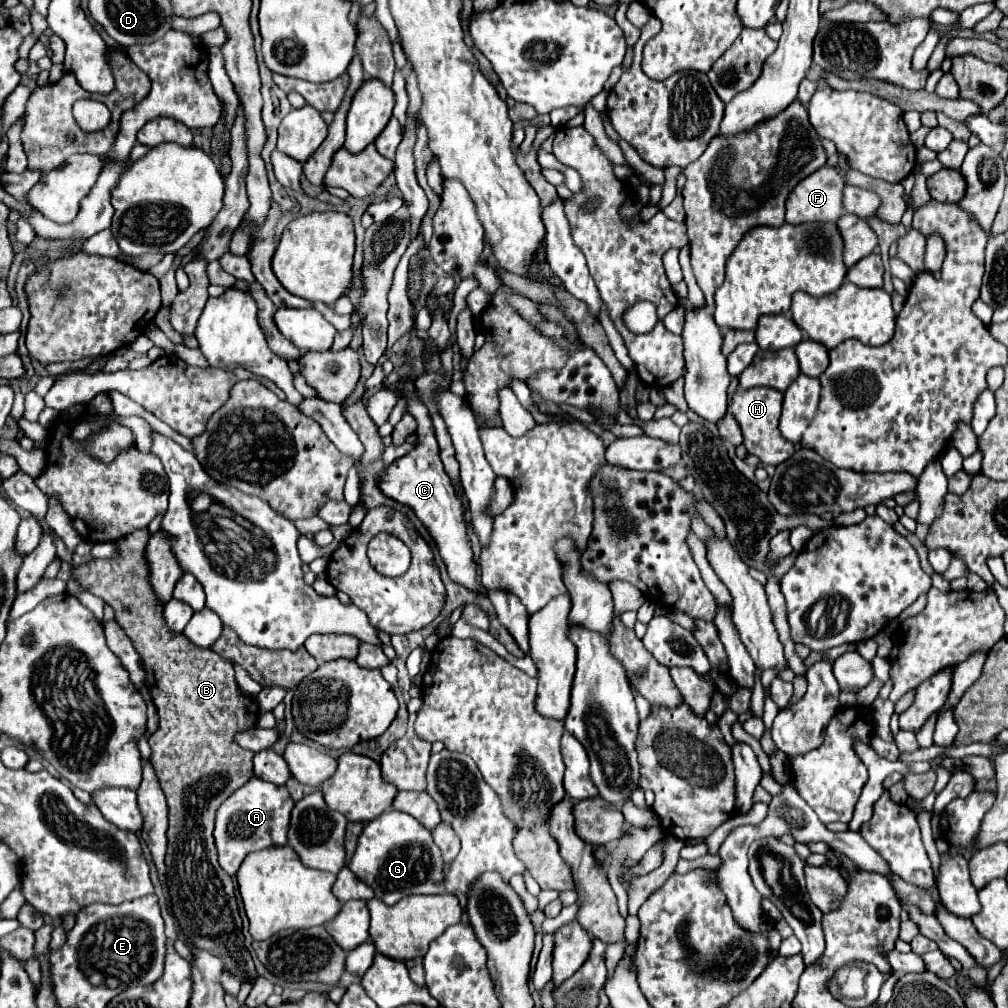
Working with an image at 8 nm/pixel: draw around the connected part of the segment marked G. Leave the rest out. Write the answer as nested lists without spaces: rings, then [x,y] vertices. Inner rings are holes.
[[[387,811],[367,823],[359,835],[355,855],[349,863],[349,869],[375,891],[375,897],[385,905],[395,905],[399,899],[423,893],[435,895],[445,893],[443,887],[443,867],[441,853],[433,843],[431,831],[421,827],[417,819],[401,811]]]

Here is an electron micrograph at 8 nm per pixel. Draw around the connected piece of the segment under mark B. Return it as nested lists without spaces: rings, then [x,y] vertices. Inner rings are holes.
[[[145,529],[121,537],[117,541],[121,557],[91,559],[87,565],[75,567],[73,577],[83,587],[87,587],[89,593],[101,597],[105,603],[113,607],[115,621],[123,627],[125,635],[133,641],[133,647],[141,655],[141,663],[147,673],[145,685],[153,697],[159,715],[159,729],[149,737],[151,765],[155,767],[157,779],[161,775],[161,789],[167,797],[167,807],[169,807],[165,881],[169,889],[169,905],[173,911],[173,919],[179,927],[179,935],[185,935],[185,941],[193,943],[193,947],[205,947],[205,951],[217,955],[225,963],[225,969],[231,975],[235,975],[241,983],[245,983],[245,979],[255,979],[257,971],[243,943],[241,917],[233,891],[233,879],[221,869],[217,861],[217,851],[213,843],[213,823],[219,805],[243,783],[247,783],[249,777],[253,775],[253,763],[251,763],[253,753],[241,749],[233,741],[233,735],[237,731],[255,727],[257,705],[255,699],[241,695],[233,677],[233,665],[229,661],[221,659],[215,651],[195,647],[181,633],[173,633],[173,637],[169,637],[169,629],[163,621],[163,607],[155,601],[155,595],[151,593],[151,587],[147,583],[147,567],[143,559],[143,549],[147,539],[149,535]]]

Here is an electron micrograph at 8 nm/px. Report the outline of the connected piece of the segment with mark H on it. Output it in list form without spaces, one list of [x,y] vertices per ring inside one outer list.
[[[771,387],[737,389],[731,397],[729,413],[735,417],[735,421],[739,423],[741,431],[743,431],[743,445],[747,447],[747,451],[751,455],[759,457],[761,463],[765,463],[765,465],[779,465],[779,463],[787,461],[795,451],[793,443],[783,439],[779,433],[779,427],[777,427],[779,415],[781,415],[781,401],[783,401],[783,393],[779,393]]]

